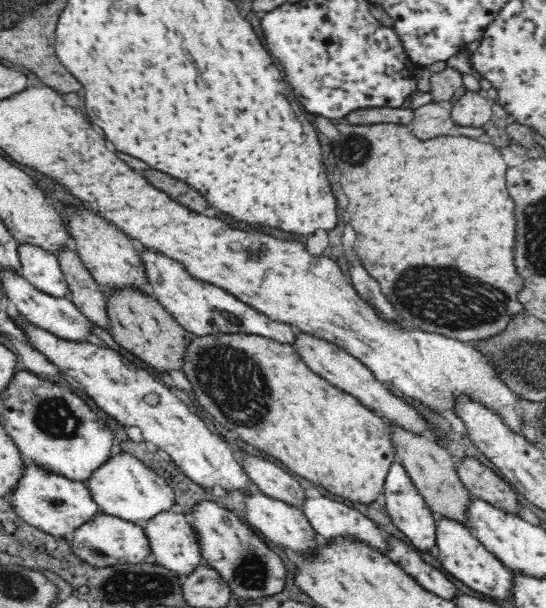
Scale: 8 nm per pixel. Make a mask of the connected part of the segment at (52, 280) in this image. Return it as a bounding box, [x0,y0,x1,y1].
[17,243,69,297]

